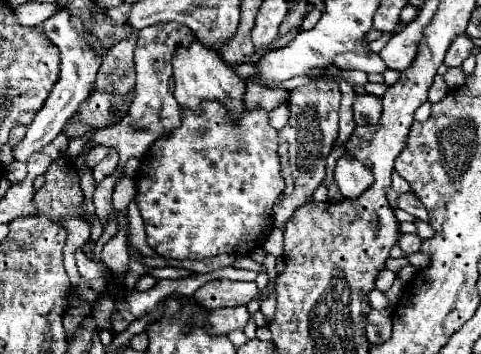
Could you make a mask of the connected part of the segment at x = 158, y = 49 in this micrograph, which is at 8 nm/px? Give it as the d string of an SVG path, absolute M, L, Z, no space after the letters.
M159 22L158 24L148 26L144 30L140 30L140 38L134 50L134 62L136 62L136 98L132 100L128 114L114 126L102 128L96 132L96 136L88 142L88 146L84 146L84 150L96 146L96 144L104 144L104 146L114 146L120 154L120 162L114 174L110 174L104 182L100 182L100 186L96 188L96 194L92 198L94 208L96 208L96 216L102 222L102 226L108 224L114 206L112 206L112 192L116 182L122 178L124 174L124 164L128 162L130 156L140 156L146 154L146 150L150 148L150 144L154 140L158 140L162 134L170 132L174 126L180 126L180 106L168 86L168 80L172 76L172 54L176 50L178 44L190 44L194 40L194 33L187 27L182 26L178 22Z

